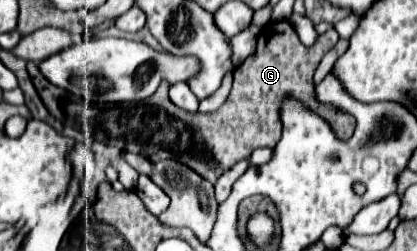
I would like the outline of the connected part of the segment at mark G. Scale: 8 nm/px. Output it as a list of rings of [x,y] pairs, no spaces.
[[[270,21],[272,25],[284,25],[282,33],[260,33],[256,51],[250,55],[242,65],[234,71],[234,87],[228,95],[226,103],[214,111],[214,113],[186,113],[178,109],[168,99],[168,85],[162,83],[162,87],[148,97],[146,101],[128,103],[122,107],[106,107],[104,117],[102,109],[88,121],[86,133],[104,143],[118,147],[120,151],[140,153],[152,163],[166,161],[166,159],[178,159],[180,163],[194,169],[200,177],[208,179],[212,185],[220,179],[222,173],[226,173],[236,161],[246,159],[254,149],[258,147],[270,147],[274,149],[280,141],[280,101],[286,93],[294,95],[309,109],[326,119],[332,129],[338,133],[338,137],[348,139],[354,133],[356,119],[350,113],[338,111],[334,105],[325,105],[316,99],[312,75],[318,67],[322,55],[334,47],[338,41],[338,33],[334,29],[322,33],[318,37],[318,43],[310,49],[306,49],[294,27],[288,25],[288,21]]]

